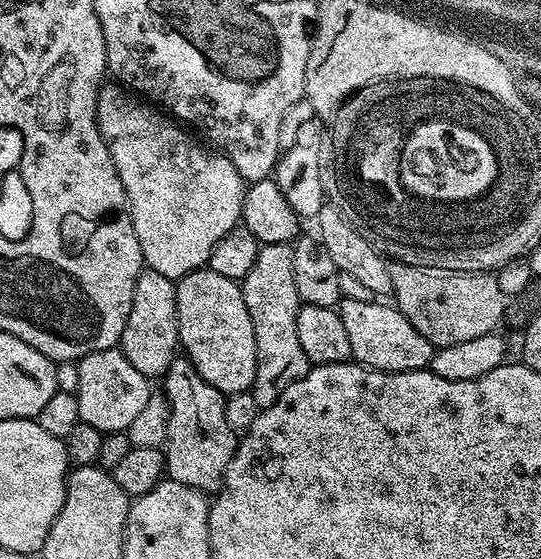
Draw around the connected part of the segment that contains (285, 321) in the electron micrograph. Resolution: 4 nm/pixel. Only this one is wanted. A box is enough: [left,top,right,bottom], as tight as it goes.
[241,243,309,409]

